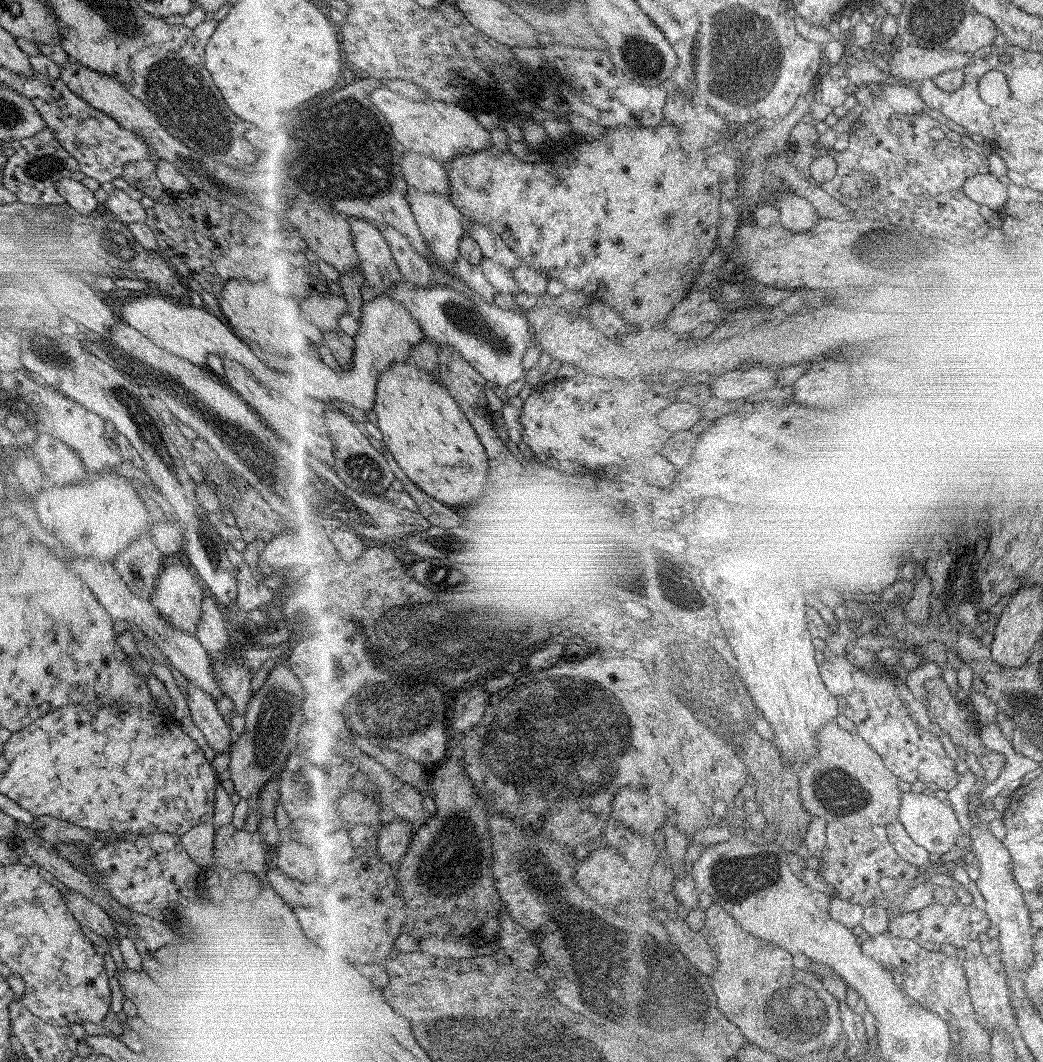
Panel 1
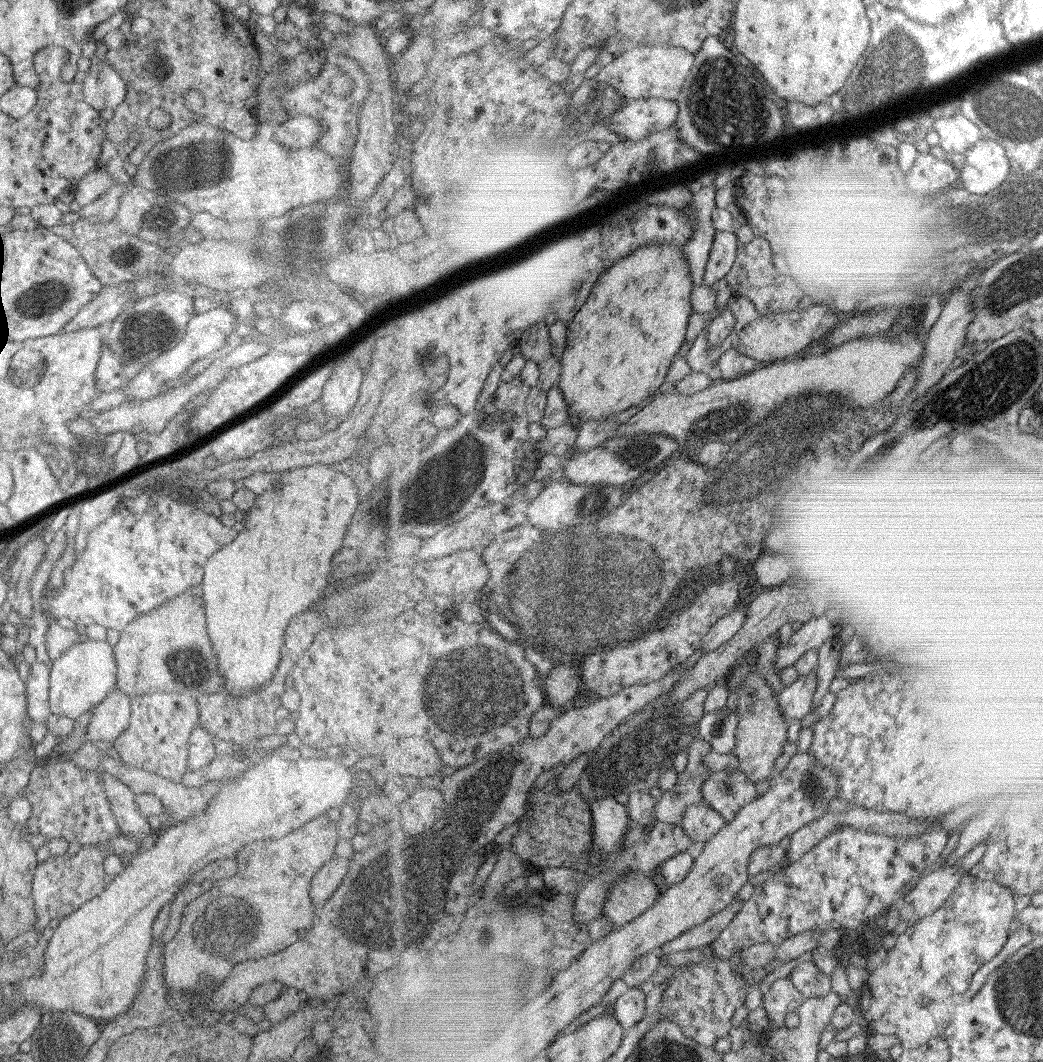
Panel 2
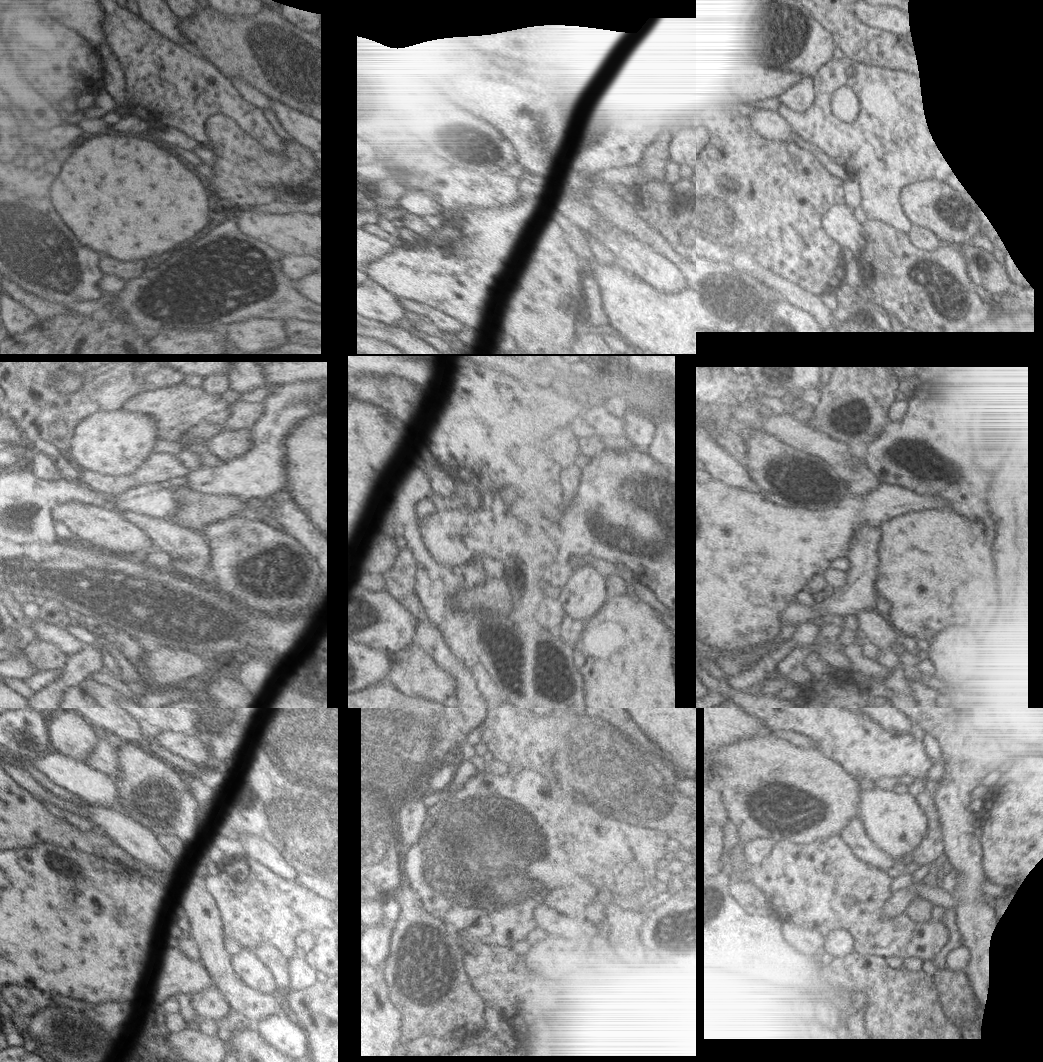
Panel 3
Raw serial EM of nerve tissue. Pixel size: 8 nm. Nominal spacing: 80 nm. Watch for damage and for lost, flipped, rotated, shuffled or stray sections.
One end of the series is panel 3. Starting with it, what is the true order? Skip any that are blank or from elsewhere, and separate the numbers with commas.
3, 1, 2

